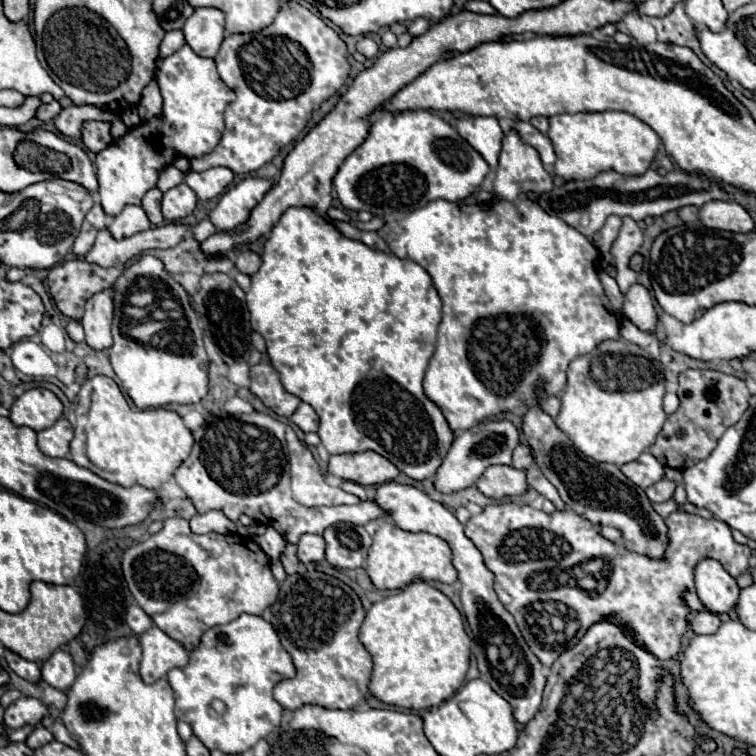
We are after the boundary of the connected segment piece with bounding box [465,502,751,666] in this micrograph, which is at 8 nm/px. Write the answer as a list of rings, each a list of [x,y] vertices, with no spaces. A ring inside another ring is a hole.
[[[513,502],[491,504],[481,514],[471,516],[465,524],[465,536],[479,548],[485,566],[495,574],[495,592],[501,604],[513,614],[529,648],[543,666],[551,666],[561,654],[559,650],[573,646],[593,624],[605,618],[621,626],[633,636],[637,646],[655,658],[673,660],[679,656],[681,640],[689,628],[687,616],[691,608],[685,604],[683,596],[685,592],[695,592],[693,576],[697,564],[703,558],[719,560],[721,566],[737,578],[749,570],[751,550],[749,546],[735,544],[731,528],[721,520],[705,520],[697,514],[677,510],[665,518],[665,524],[669,528],[669,544],[659,560],[641,556],[623,544],[607,540],[601,534],[599,524],[589,522],[575,510],[547,514],[531,508],[529,504]],[[559,540],[565,540],[571,546],[569,554],[563,554]],[[539,574],[545,574],[547,580],[539,582]],[[547,600],[565,602],[571,610],[575,610],[575,618],[579,622],[579,632],[559,648],[557,632],[549,622],[551,614],[543,608],[543,602]],[[525,610],[527,620],[533,624],[541,622],[553,638],[535,638],[535,634],[531,634],[535,630],[525,620]]]

